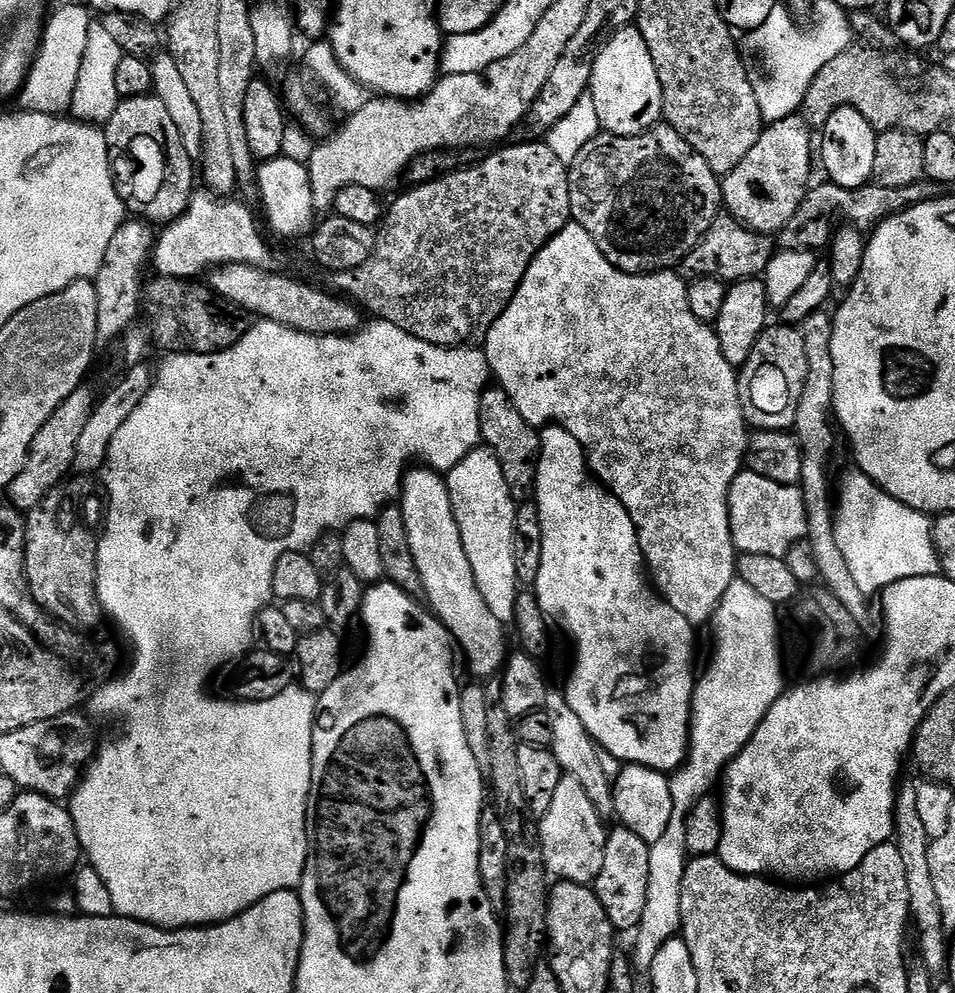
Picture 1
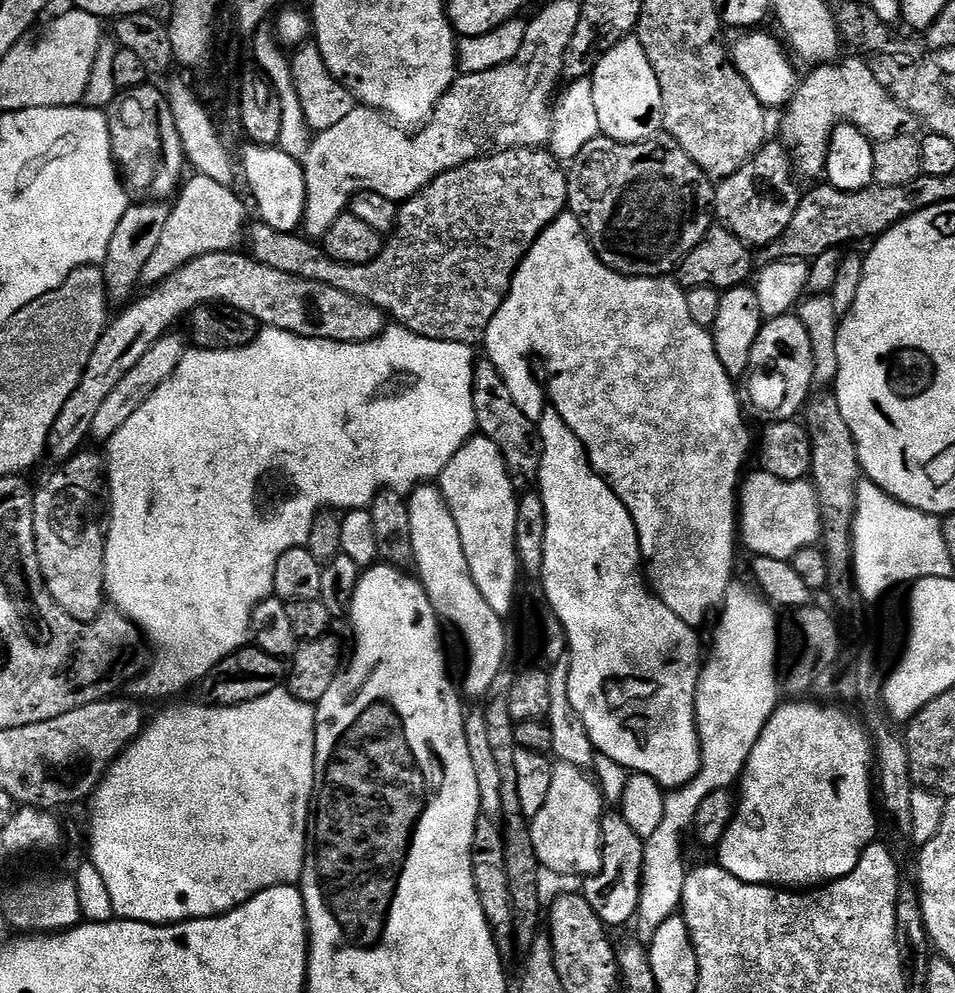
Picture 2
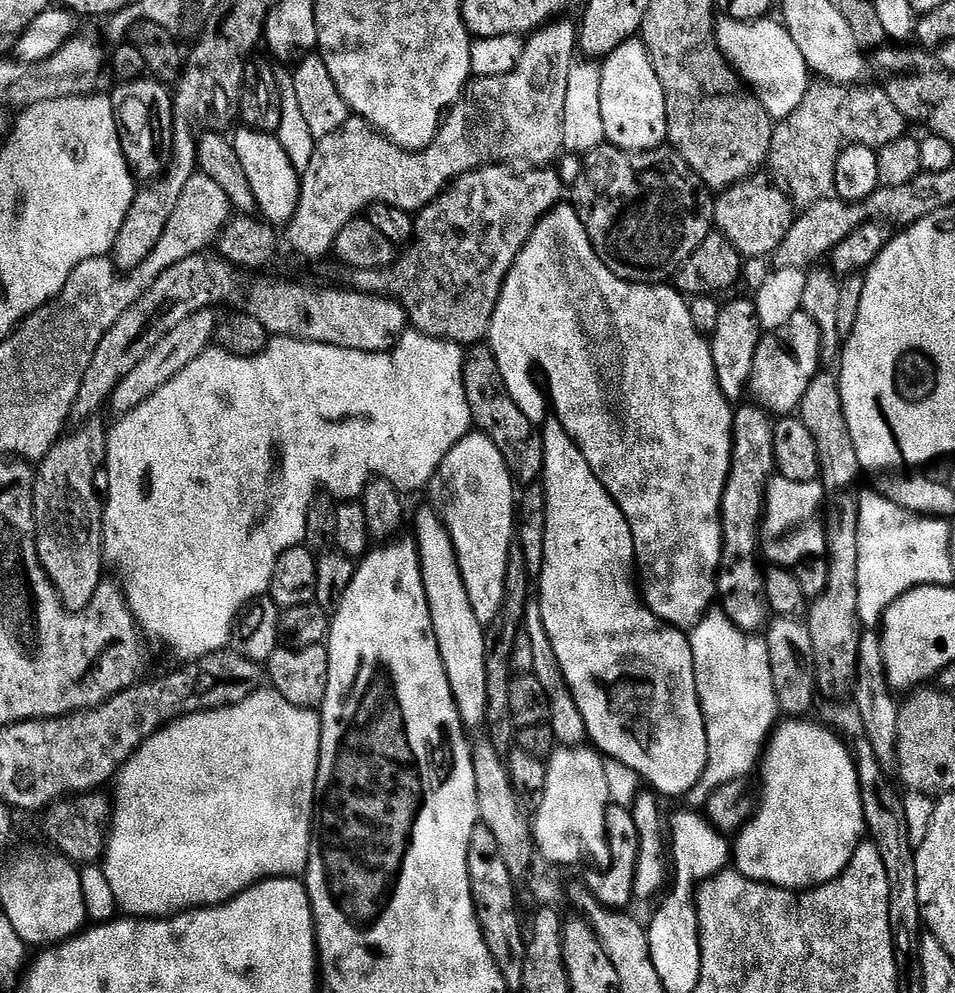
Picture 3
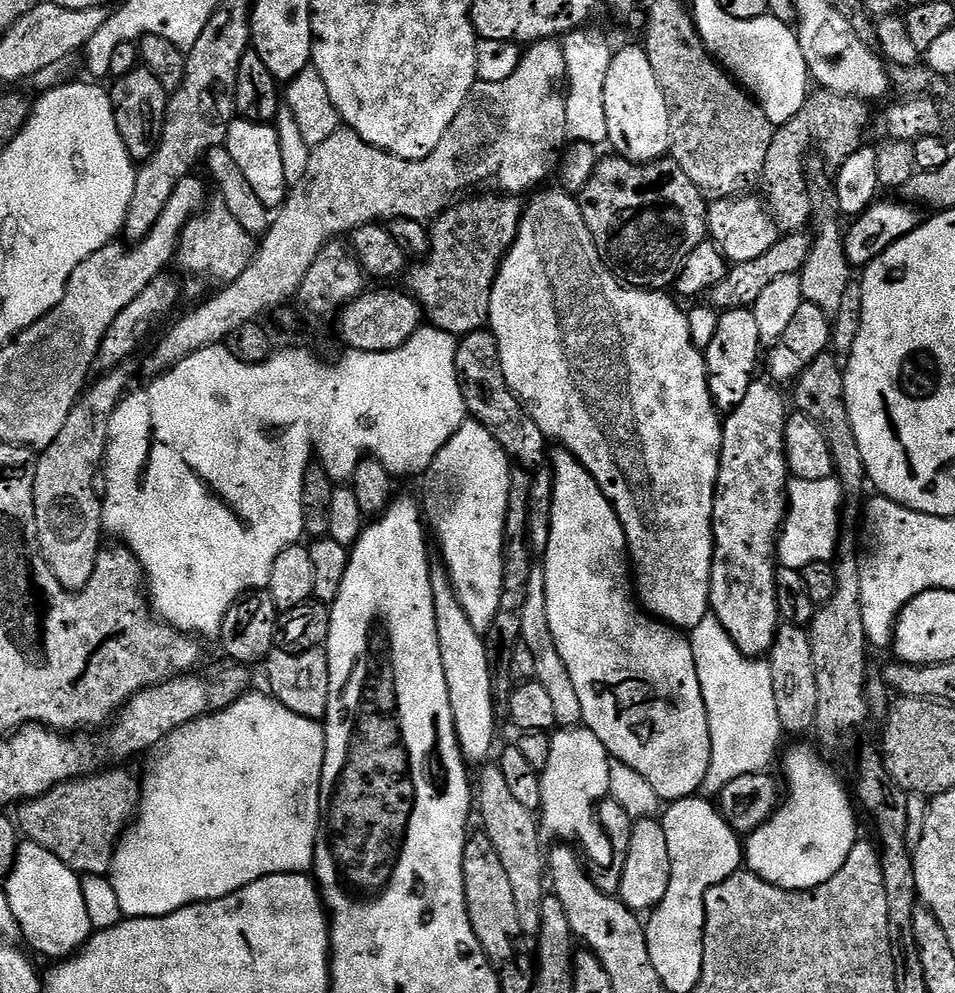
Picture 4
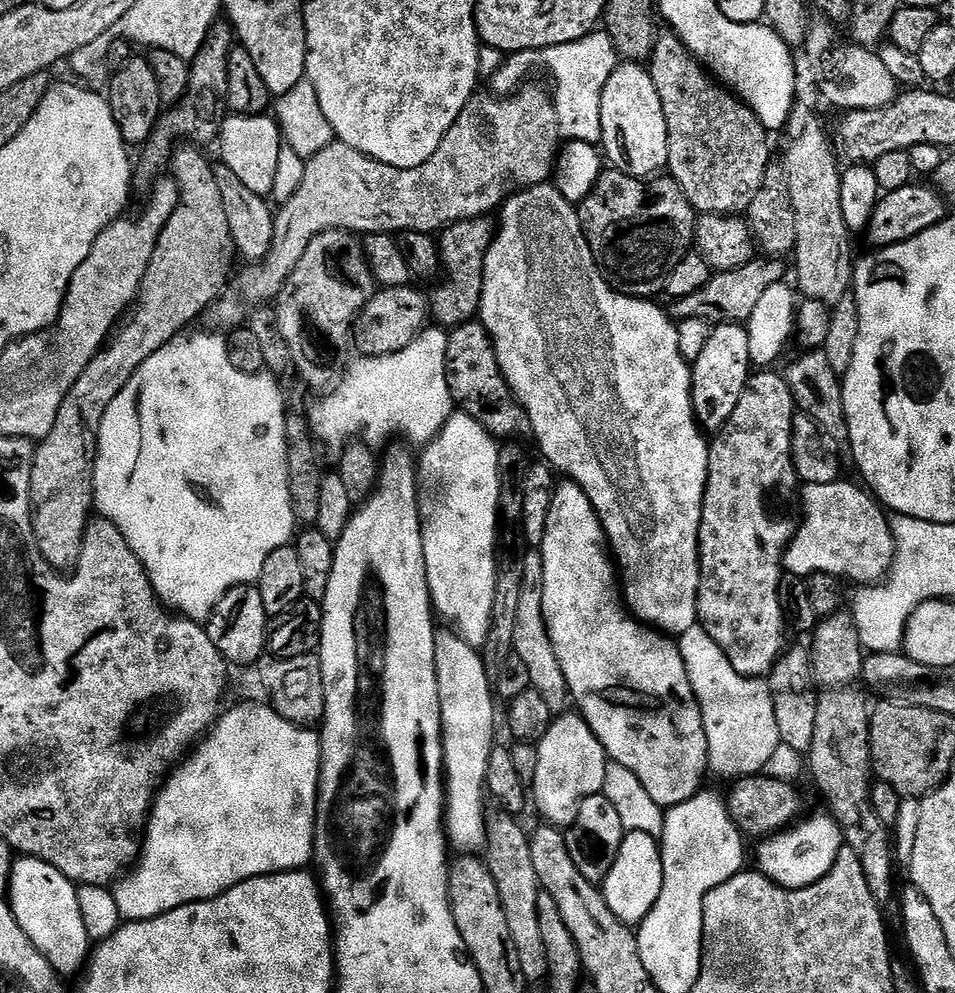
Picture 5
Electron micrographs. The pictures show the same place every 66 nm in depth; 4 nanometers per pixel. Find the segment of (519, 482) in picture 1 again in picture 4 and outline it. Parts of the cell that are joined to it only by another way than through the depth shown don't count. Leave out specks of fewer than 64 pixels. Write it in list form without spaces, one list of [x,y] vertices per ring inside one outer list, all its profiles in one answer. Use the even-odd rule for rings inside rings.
[[[491,331],[471,332],[457,343],[456,369],[467,415],[494,434],[509,461],[529,470],[541,467],[549,459],[550,441],[506,382],[506,374],[502,374],[498,342]]]

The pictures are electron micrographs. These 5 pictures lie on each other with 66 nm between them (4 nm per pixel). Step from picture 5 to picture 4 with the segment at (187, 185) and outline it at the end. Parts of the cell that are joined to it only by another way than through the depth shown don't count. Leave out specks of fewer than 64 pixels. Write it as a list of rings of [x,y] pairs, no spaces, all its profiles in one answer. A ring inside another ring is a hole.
[[[213,198],[207,201],[206,207],[197,212],[182,230],[174,264],[196,280],[205,280],[208,284],[220,284],[216,286],[227,286],[242,278],[242,270],[250,266],[250,262],[256,256],[257,247],[257,237],[251,236],[242,228],[238,218],[230,214],[226,202]],[[131,363],[119,364],[103,373],[81,392],[70,410],[58,438],[39,453],[34,474],[34,514],[40,552],[50,566],[54,578],[67,592],[79,592],[90,582],[96,559],[102,547],[100,532],[104,527],[104,506],[97,483],[98,473],[106,460],[110,418],[129,391]]]

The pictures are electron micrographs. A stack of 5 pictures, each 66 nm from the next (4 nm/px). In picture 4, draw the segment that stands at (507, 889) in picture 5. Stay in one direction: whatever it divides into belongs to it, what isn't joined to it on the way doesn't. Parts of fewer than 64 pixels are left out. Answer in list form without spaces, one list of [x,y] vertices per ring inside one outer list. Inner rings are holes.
[[[492,762],[492,764],[485,763],[484,769],[480,772],[480,777],[475,777],[474,780],[474,804],[478,809],[478,816],[480,812],[480,820],[482,823],[482,831],[490,838],[490,842],[494,842],[494,850],[498,850],[498,862],[502,862],[502,870],[506,870],[506,879],[510,882],[510,894],[514,894],[514,910],[518,910],[518,922],[522,926],[525,937],[532,938],[537,935],[539,930],[539,918],[541,917],[542,902],[546,895],[546,852],[545,849],[540,849],[540,836],[542,837],[542,828],[538,823],[537,817],[530,810],[526,810],[526,806],[522,806],[514,798],[514,794],[510,791],[510,786],[506,783],[506,778],[502,778],[502,770],[499,763]]]

